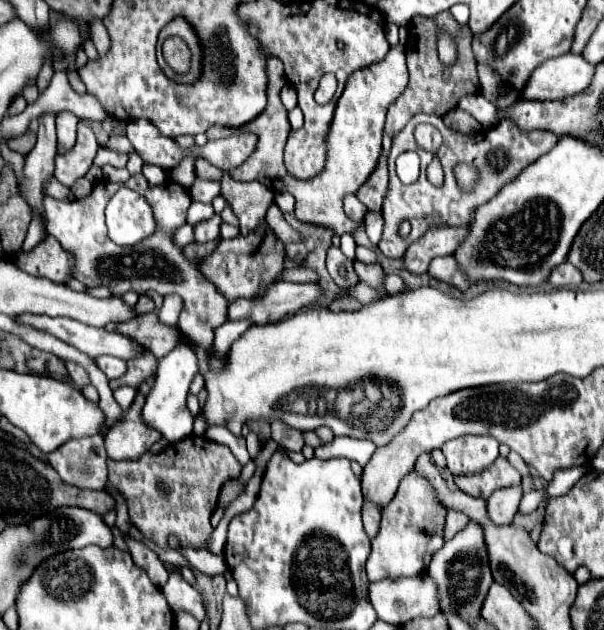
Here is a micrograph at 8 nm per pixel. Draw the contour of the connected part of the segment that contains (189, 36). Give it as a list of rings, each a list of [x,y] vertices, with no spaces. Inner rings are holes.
[[[175,17],[171,23],[167,23],[167,25],[161,29],[157,47],[159,47],[159,51],[157,51],[159,67],[163,69],[163,73],[165,73],[169,79],[173,79],[173,81],[176,81],[177,83],[185,83],[185,85],[193,85],[195,81],[199,81],[199,75],[201,75],[201,72],[203,71],[203,43],[201,43],[201,39],[197,37],[193,25],[191,25],[185,17]],[[171,35],[183,37],[185,43],[187,43],[189,49],[191,49],[191,55],[193,55],[193,57],[191,57],[191,63],[193,63],[193,65],[191,65],[191,71],[189,71],[187,75],[175,73],[175,71],[167,65],[167,61],[163,59],[161,45],[163,45],[163,41],[165,41],[167,37],[171,37]]]

